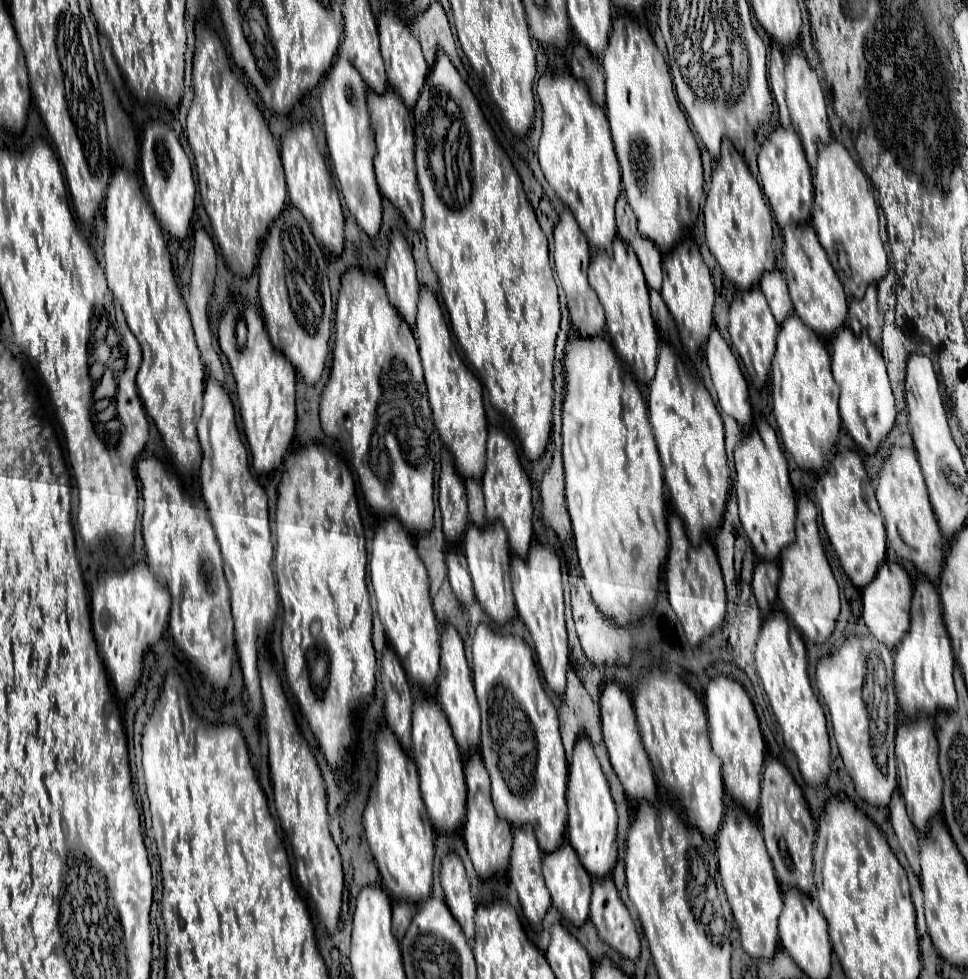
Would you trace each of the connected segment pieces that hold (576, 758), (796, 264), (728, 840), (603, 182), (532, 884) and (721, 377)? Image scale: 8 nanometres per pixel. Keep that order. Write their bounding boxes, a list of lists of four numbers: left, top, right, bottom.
[[568,733,616,877],[784,223,846,337],[716,805,782,959],[536,73,622,253],[510,825,550,931],[706,327,752,431]]

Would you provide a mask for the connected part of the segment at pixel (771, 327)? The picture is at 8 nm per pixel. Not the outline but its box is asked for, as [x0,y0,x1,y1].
[728,287,778,389]

